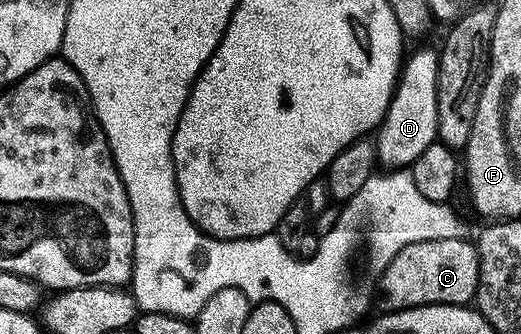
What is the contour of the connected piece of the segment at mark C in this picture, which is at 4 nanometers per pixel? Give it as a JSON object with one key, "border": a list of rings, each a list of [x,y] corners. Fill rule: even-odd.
{"border":[[[471,239],[431,240],[406,246],[385,272],[379,273],[380,304],[385,313],[454,304],[468,306],[476,299],[480,281],[480,250]]]}

